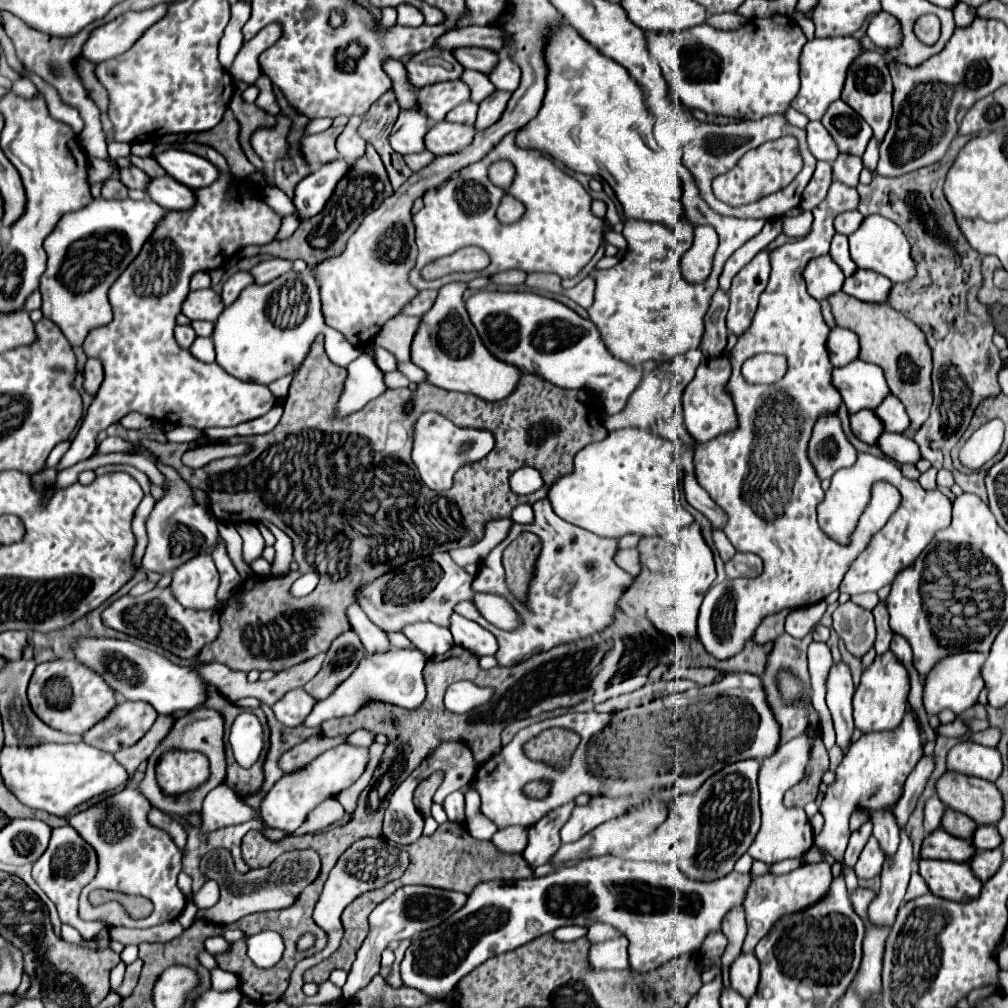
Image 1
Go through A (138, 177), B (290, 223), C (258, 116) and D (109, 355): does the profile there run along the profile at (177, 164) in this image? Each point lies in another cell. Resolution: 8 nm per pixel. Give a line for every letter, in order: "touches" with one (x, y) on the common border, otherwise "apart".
A: apart
B: apart
C: apart
D: touches (209, 184)

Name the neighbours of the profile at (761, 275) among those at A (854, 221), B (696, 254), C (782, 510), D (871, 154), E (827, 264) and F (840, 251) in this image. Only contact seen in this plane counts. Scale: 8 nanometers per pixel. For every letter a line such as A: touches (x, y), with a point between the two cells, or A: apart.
A: apart
B: apart
C: touches (760, 294)
D: apart
E: apart
F: apart

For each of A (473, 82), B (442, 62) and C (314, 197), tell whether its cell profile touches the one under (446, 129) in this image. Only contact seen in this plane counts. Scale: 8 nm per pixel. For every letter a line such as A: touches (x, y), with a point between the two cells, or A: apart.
A: apart
B: apart
C: apart

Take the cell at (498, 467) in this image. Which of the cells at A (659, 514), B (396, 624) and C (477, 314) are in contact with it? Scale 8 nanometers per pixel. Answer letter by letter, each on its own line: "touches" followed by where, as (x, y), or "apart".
A: touches (577, 453)
B: touches (397, 570)
C: touches (570, 388)

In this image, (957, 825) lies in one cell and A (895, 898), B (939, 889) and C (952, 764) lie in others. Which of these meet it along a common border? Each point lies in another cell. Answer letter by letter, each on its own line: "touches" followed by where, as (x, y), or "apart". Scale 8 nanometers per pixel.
A: apart
B: apart
C: apart

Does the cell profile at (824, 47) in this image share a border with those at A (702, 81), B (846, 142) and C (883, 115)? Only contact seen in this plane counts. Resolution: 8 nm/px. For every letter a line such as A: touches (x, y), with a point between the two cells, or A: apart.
A: touches (799, 75)
B: touches (829, 107)
C: touches (847, 73)

